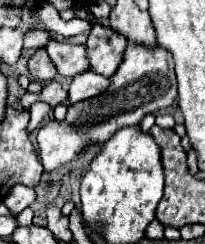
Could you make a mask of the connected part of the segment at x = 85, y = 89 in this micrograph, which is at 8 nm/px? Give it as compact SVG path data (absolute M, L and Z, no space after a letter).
M93 71L79 73L73 77L71 87L69 87L69 103L77 103L87 97L95 97L95 95L103 93L107 89L107 85L109 85L109 79L103 75L97 75Z

